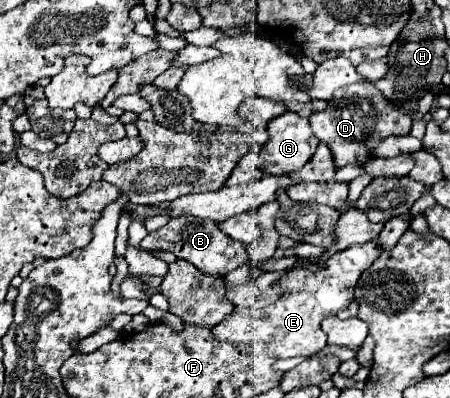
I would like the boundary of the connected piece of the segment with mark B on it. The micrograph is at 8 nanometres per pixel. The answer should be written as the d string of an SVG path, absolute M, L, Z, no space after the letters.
M174 217L168 225L160 227L158 231L148 233L140 247L148 253L154 251L172 251L178 259L186 259L194 263L200 271L210 273L212 277L224 277L232 269L248 263L248 253L240 241L232 241L232 237L226 237L224 231L218 229L214 221L200 221L198 217Z

